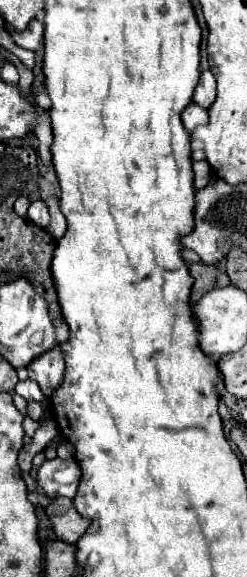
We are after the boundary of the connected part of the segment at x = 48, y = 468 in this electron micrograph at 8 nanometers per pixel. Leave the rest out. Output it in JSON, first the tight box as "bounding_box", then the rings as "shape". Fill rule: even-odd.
{"bounding_box":[38,459,80,499],"shape":[[[50,459],[38,469],[38,487],[50,497],[74,499],[80,483],[80,467],[74,459]]]}

